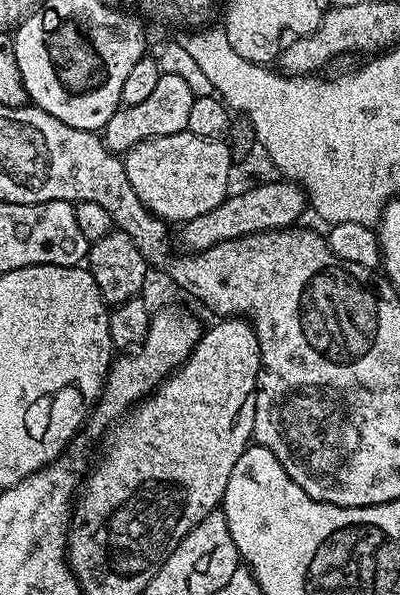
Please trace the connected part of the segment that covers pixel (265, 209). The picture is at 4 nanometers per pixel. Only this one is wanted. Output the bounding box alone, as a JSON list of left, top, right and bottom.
[181,179,307,253]

